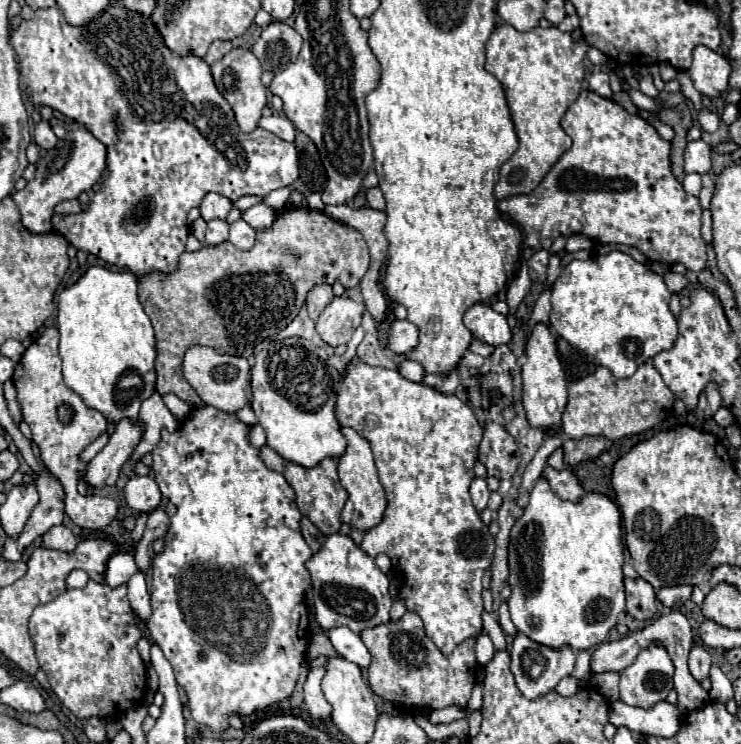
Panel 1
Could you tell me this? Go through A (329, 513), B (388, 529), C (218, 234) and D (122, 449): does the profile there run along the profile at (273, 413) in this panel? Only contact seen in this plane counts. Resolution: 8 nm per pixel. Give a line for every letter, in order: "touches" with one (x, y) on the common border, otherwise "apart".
A: touches (298, 463)
B: touches (336, 401)
C: apart
D: apart

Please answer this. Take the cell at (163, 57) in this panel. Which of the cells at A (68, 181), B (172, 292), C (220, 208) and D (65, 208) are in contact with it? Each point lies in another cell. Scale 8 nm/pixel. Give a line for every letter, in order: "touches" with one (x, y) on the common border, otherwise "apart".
A: touches (98, 141)
B: touches (165, 273)
C: touches (216, 193)
D: touches (69, 214)

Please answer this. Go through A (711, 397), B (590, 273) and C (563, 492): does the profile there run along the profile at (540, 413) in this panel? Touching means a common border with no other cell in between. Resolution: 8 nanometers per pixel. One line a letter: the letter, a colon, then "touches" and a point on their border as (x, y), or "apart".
A: apart
B: touches (552, 330)
C: apart

